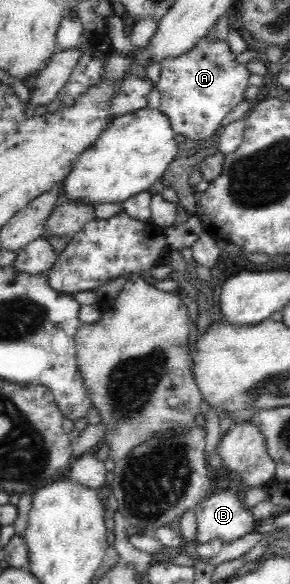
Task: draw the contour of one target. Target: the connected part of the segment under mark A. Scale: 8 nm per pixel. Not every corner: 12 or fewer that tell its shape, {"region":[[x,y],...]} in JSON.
{"region":[[205,35],[160,61],[175,135],[211,139],[245,99],[247,64]]}

